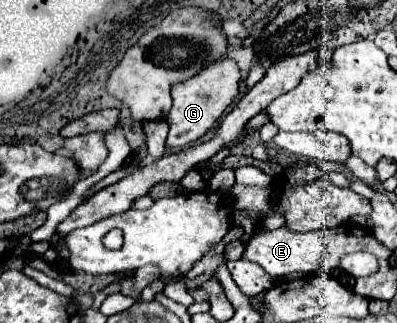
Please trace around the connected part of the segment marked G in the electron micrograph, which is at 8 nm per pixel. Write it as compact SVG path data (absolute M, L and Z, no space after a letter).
M225 57L225 59L205 67L199 75L187 79L185 83L175 85L171 89L173 107L165 119L169 123L167 147L181 149L181 147L191 145L193 141L201 139L215 125L215 121L227 111L227 107L233 103L233 99L237 97L239 81L241 81L241 71L239 71L237 63L231 57Z

